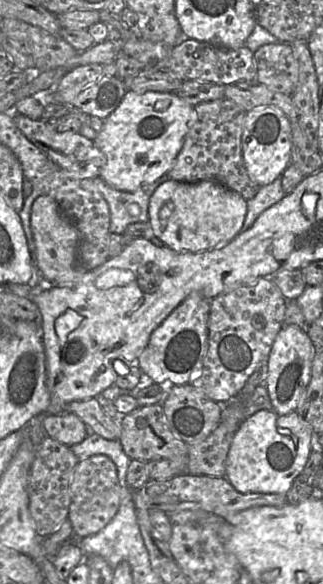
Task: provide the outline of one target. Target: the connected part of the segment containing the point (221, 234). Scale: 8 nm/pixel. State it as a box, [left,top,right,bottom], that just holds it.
[148,180,247,253]

